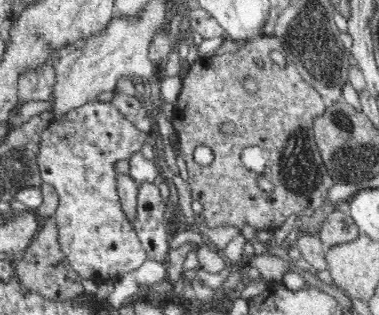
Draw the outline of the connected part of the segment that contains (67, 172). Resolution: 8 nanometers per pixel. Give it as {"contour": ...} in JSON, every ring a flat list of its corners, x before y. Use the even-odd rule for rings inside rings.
{"contour":[[96,99,70,110,65,116,60,117,59,121,50,121,40,135,36,166,40,168,42,183,52,185,57,191,59,200,54,213,56,222,53,224,58,226,60,250,64,252,64,257,68,258,72,270,76,271,81,279,99,282,106,278,114,282,118,275,136,271,147,260,147,253,120,206,115,178,118,172,114,169,116,161,129,160,132,154,140,152,142,144,148,140,147,136,147,133,128,121,109,101]]}

